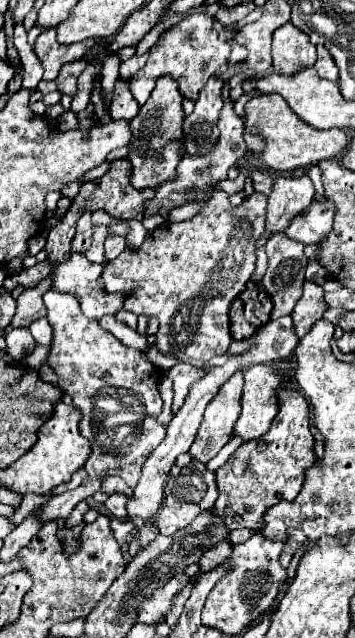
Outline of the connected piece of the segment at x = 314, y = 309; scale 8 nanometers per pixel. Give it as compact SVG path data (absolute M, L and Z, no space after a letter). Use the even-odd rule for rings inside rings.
M305 281L303 297L299 299L299 303L295 305L295 311L293 311L295 333L299 337L307 335L309 327L315 325L315 321L319 321L325 311L327 311L327 303L323 299L323 287L317 283Z

